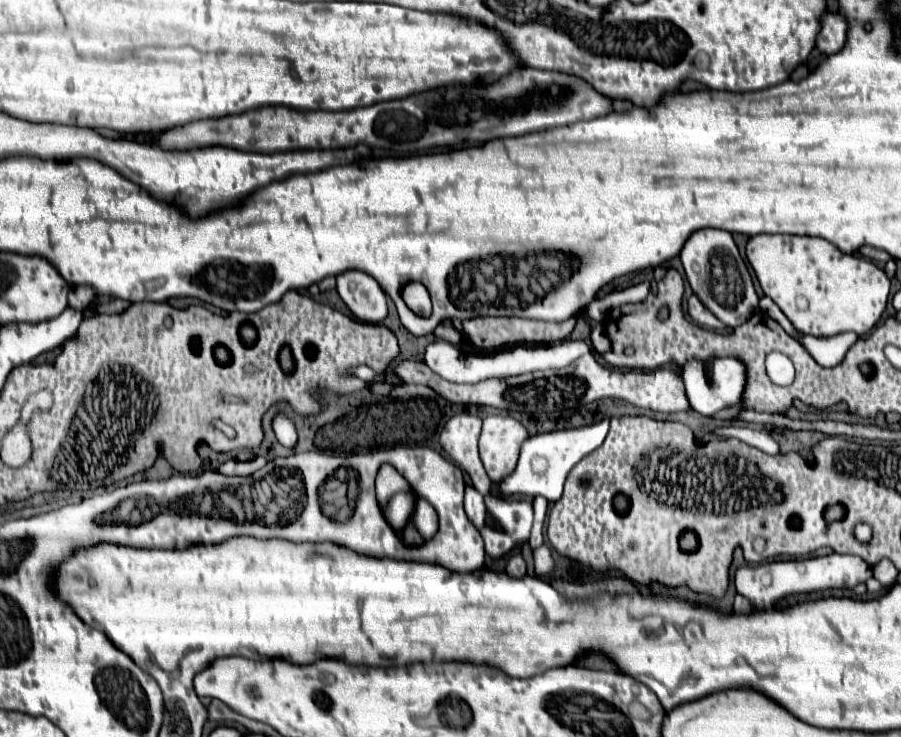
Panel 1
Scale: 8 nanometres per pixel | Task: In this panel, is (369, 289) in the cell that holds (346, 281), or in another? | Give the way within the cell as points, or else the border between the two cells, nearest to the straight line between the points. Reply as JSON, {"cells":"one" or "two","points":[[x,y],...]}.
{"cells":"one","points":[[365,284]]}

